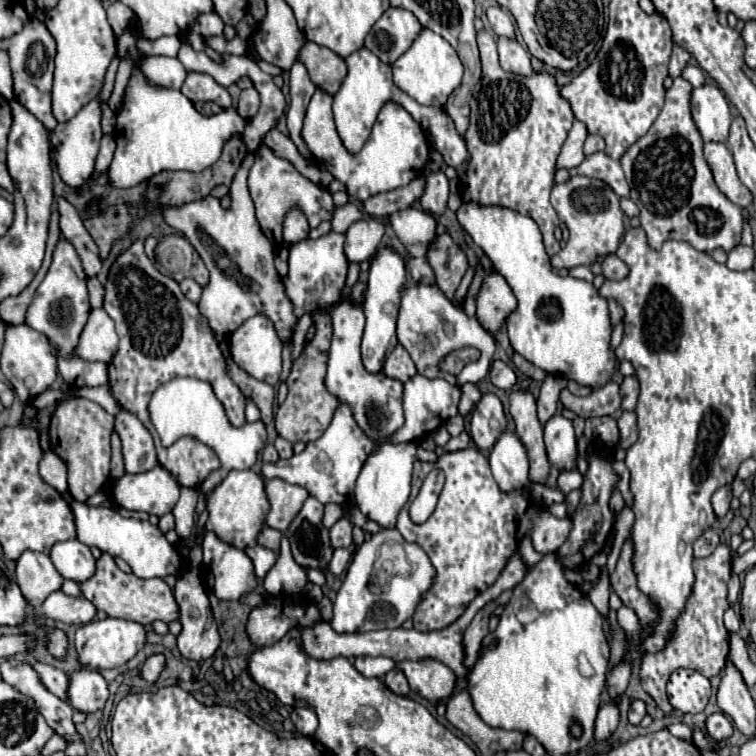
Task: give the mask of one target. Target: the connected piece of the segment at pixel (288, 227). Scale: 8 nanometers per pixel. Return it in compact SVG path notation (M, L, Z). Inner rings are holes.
M293 209L289 215L287 215L287 221L283 225L283 239L291 245L295 243L301 243L307 239L309 235L309 225L307 225L307 219L303 217L303 213L299 213L299 209Z

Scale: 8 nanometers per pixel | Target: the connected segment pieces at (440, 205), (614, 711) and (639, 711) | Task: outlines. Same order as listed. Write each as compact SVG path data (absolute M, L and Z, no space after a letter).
M443 171L431 173L425 177L427 179L427 187L421 201L421 207L433 215L441 215L443 209L447 207L447 197L449 197L449 181L445 177Z
M607 701L605 705L601 705L599 713L597 713L597 721L595 721L595 739L597 741L605 741L611 737L611 733L617 729L619 723L619 709L615 703Z
M635 699L633 703L631 703L631 709L629 709L629 721L633 723L633 725L639 725L641 723L641 719L645 717L645 703L641 701L641 699Z

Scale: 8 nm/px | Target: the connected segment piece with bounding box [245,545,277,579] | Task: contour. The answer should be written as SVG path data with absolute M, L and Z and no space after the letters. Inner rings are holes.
M257 545L255 549L245 549L247 551L247 555L251 557L251 561L253 561L253 565L255 565L255 575L259 577L259 579L263 579L265 575L267 575L267 571L275 565L275 561L277 561L277 553L273 553L271 549L265 549L265 547L261 547L261 545Z

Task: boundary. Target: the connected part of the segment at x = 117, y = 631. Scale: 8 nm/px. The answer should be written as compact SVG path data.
M97 619L87 625L81 625L75 633L75 649L79 665L89 665L93 669L113 669L125 665L129 659L137 655L139 649L145 645L145 627L135 621L125 619Z

